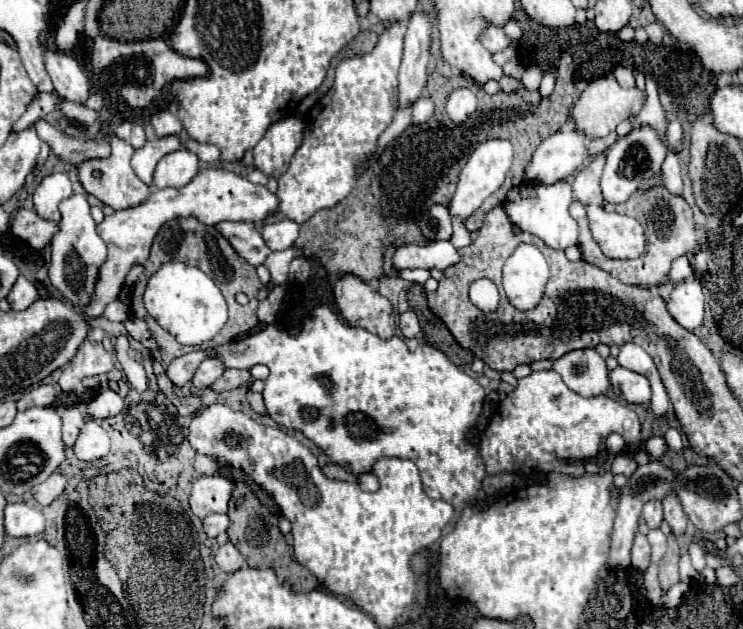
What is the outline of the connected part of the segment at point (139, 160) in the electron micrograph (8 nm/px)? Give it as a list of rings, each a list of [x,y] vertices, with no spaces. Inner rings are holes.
[[[166,136],[166,138],[158,138],[158,140],[148,142],[144,148],[134,150],[134,156],[132,156],[132,162],[130,162],[134,174],[142,182],[152,184],[152,174],[154,174],[158,160],[164,154],[170,154],[170,152],[180,150],[180,148],[182,148],[182,144],[180,144],[178,136]]]

